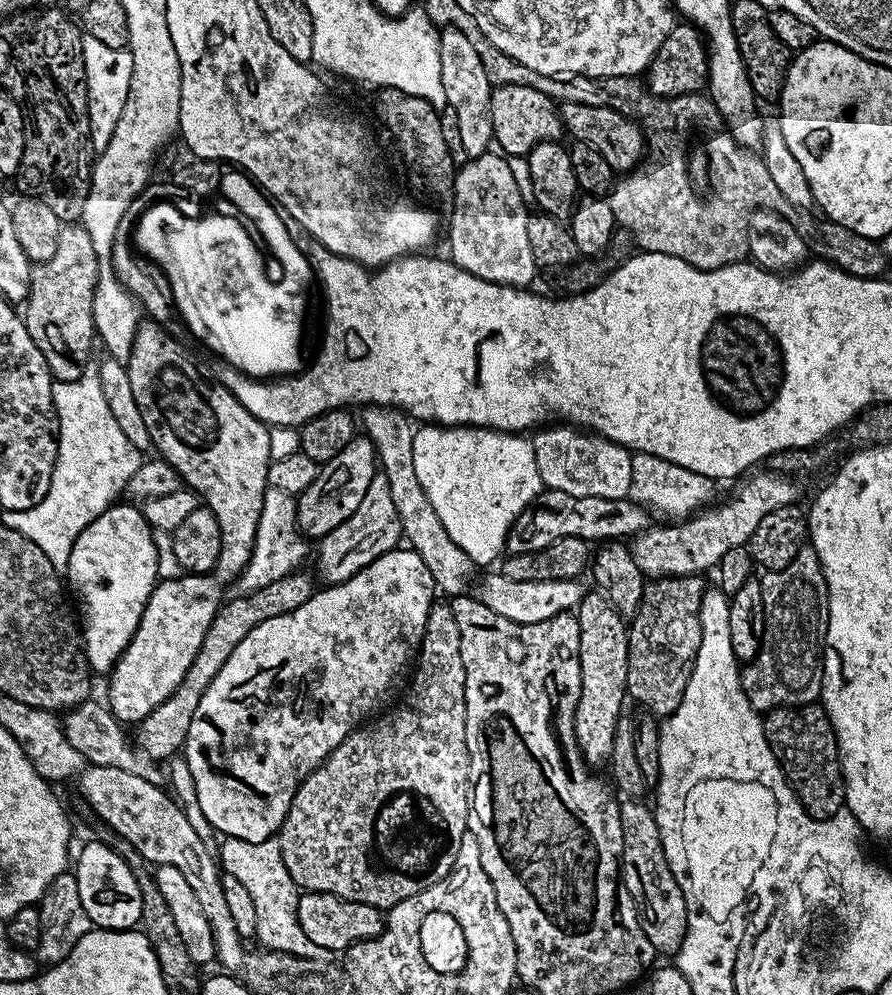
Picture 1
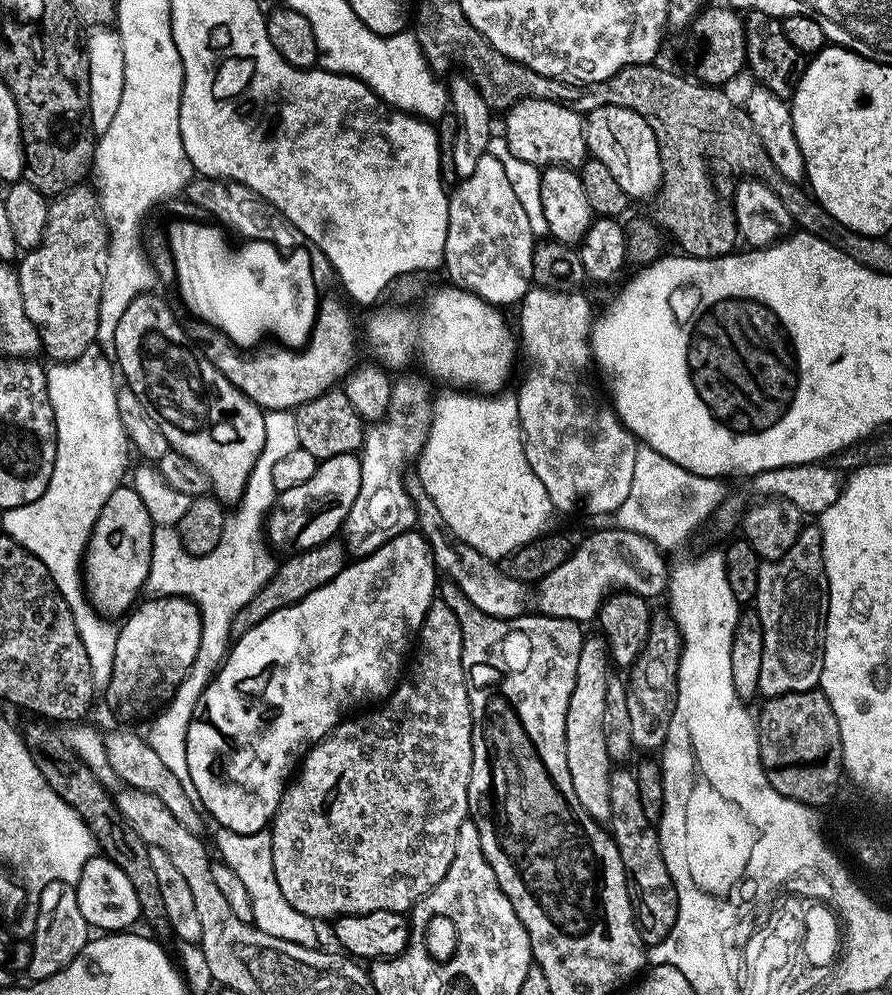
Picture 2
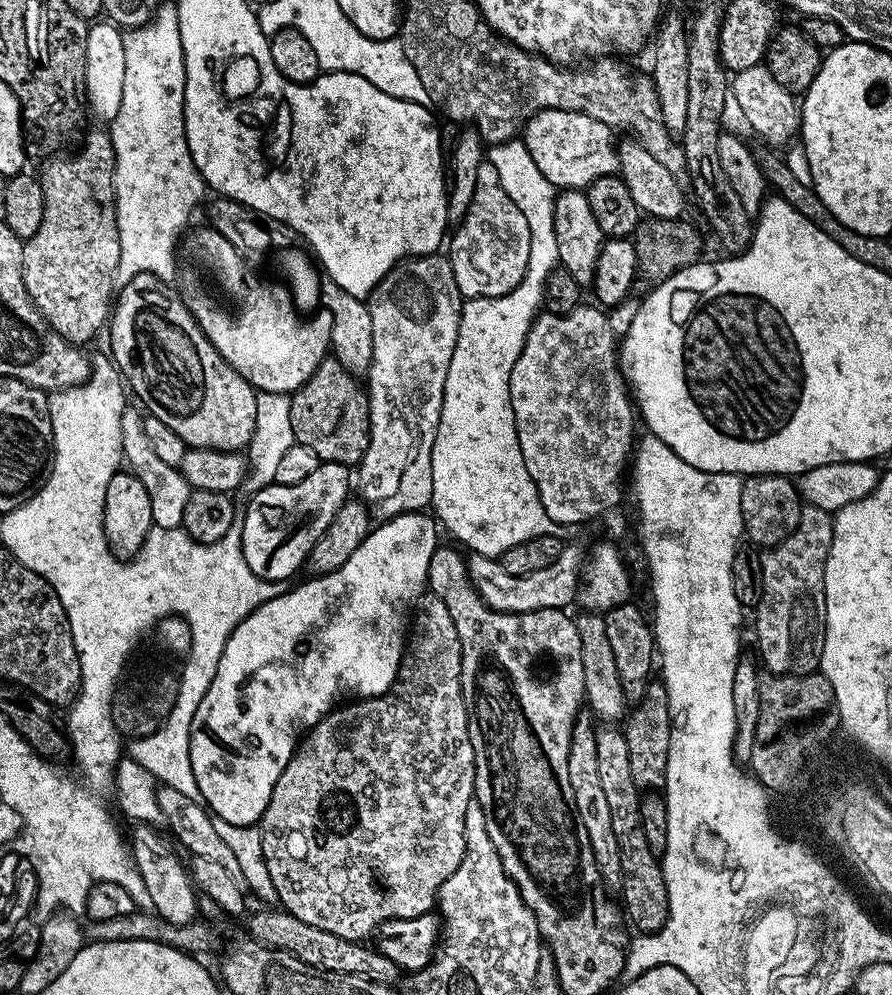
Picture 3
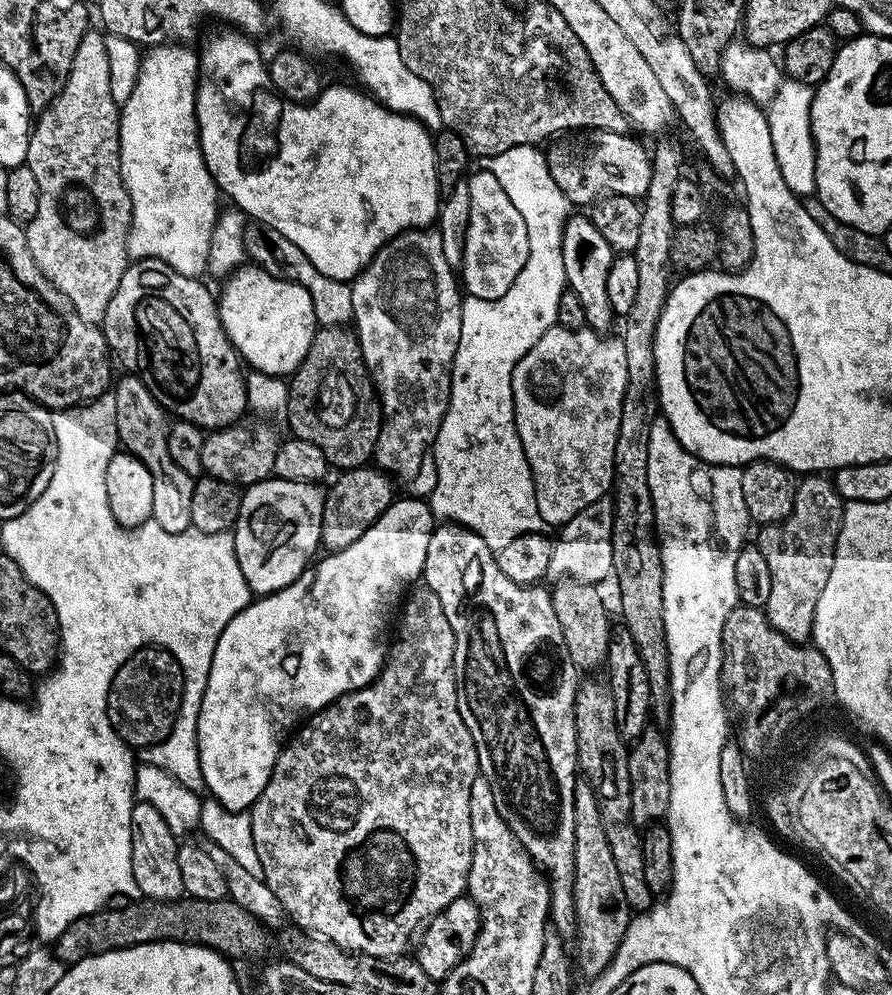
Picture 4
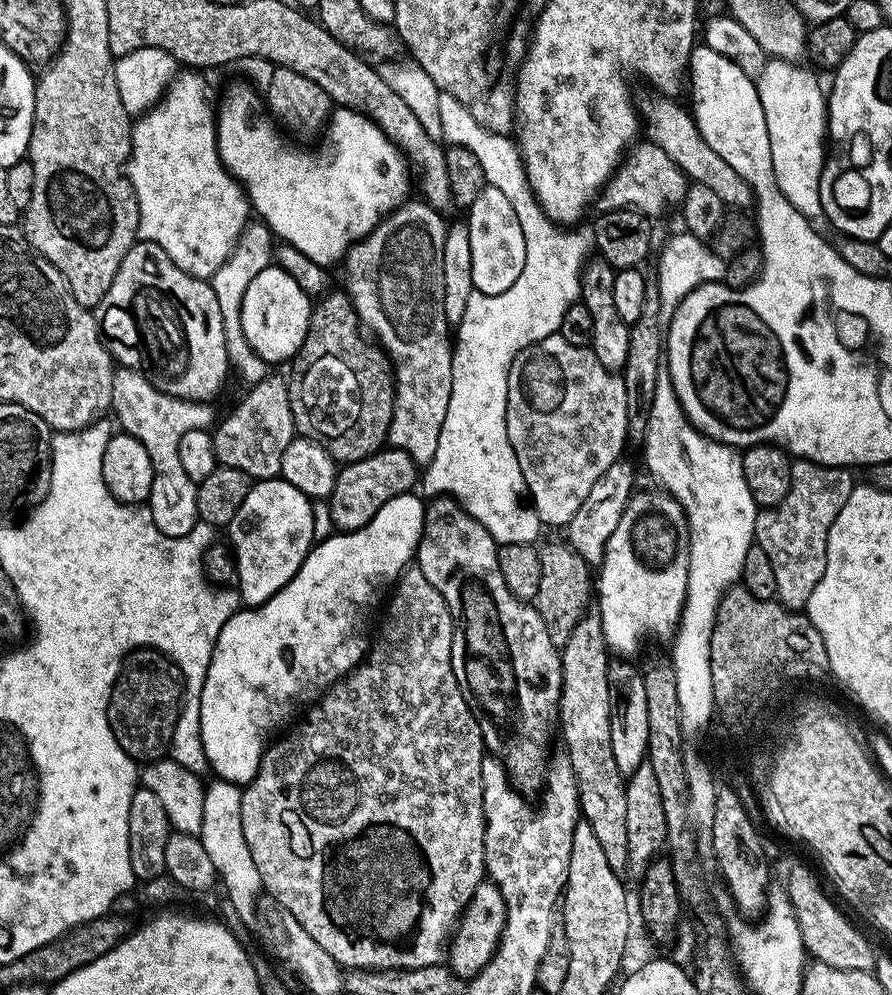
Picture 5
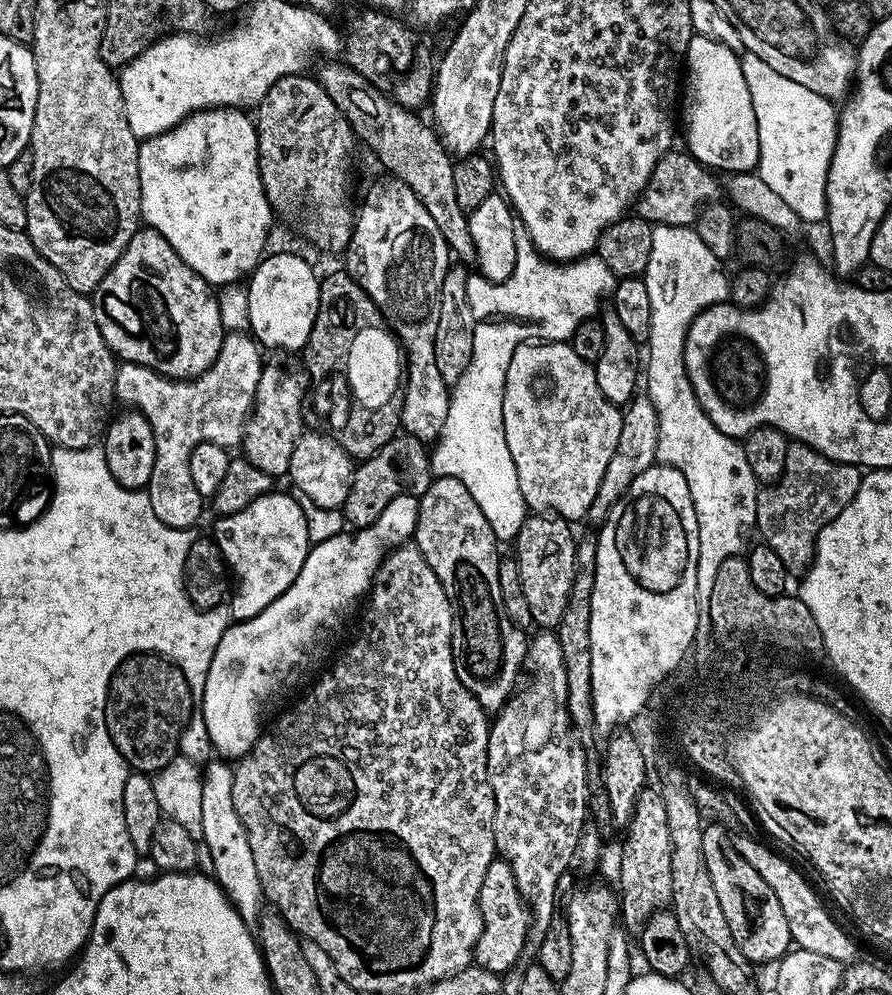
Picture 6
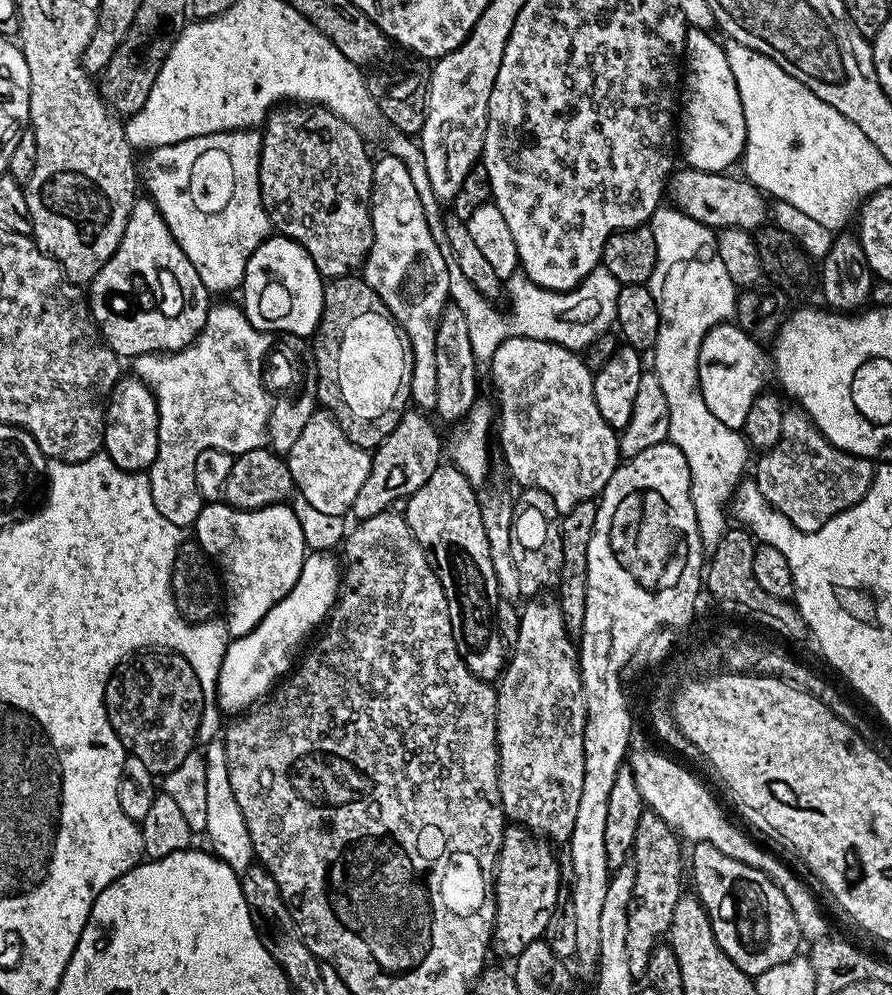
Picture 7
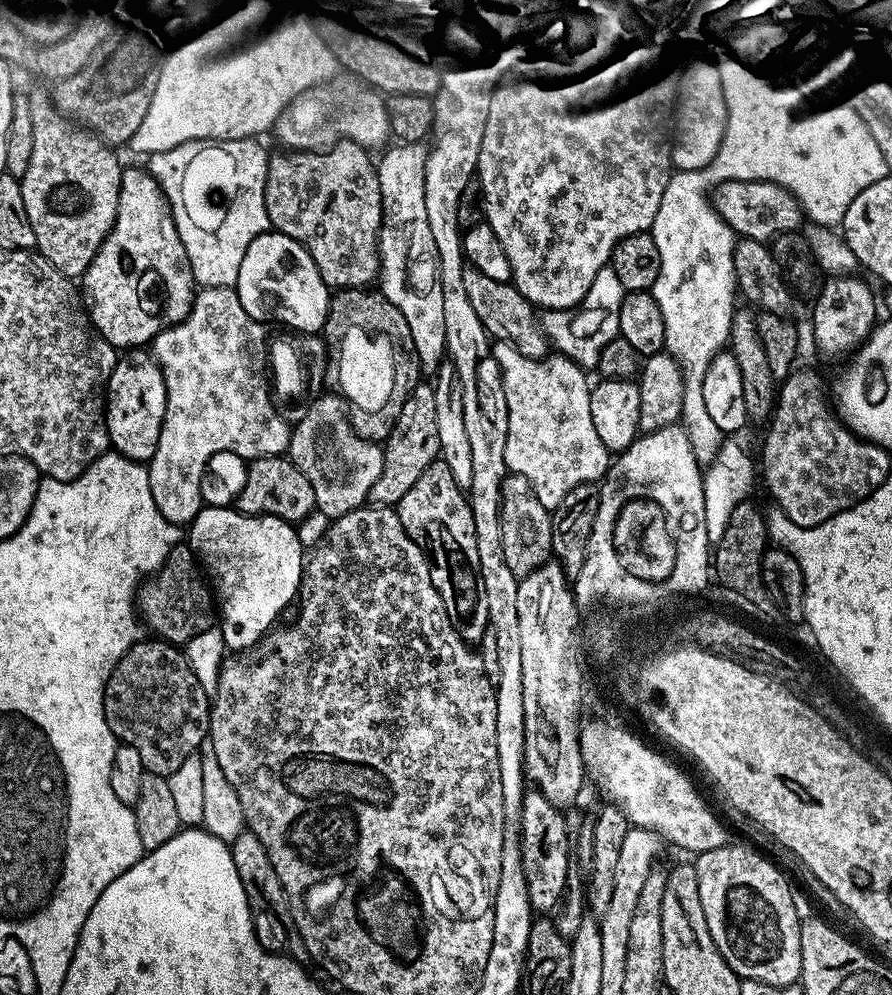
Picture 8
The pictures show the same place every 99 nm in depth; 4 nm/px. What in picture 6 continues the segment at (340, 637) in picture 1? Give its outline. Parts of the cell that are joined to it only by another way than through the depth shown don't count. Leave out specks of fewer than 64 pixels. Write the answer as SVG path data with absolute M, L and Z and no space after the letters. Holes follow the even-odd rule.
M399 496L390 502L390 506L386 506L386 510L382 510L382 514L378 514L370 526L328 536L321 544L313 543L309 547L308 557L300 564L300 573L282 595L274 598L274 602L270 602L270 606L266 606L266 610L256 616L240 618L229 624L222 634L222 642L218 642L218 650L214 650L210 670L206 674L204 697L198 706L198 711L205 718L212 747L221 757L245 756L260 736L260 719L287 694L292 680L298 679L300 672L310 671L315 664L323 665L333 655L332 647L348 615L355 610L360 598L363 595L365 597L371 589L384 557L391 549L399 548L415 537L419 505L417 497Z

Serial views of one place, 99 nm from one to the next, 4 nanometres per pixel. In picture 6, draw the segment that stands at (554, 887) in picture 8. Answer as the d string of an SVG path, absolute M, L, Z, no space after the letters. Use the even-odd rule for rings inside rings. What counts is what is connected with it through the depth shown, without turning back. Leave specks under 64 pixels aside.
M493 858L486 870L486 878L480 891L480 913L484 919L484 929L476 943L474 964L497 974L508 974L524 952L524 946L530 942L532 914L524 902L524 895L514 882L514 870L505 860ZM512 968L512 969L511 969Z

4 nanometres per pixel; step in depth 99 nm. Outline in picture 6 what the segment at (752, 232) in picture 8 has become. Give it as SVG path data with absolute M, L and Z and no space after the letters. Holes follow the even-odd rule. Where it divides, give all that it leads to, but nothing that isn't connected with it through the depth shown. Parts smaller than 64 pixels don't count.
M673 150L666 153L654 166L654 174L649 178L648 185L634 205L635 215L641 216L649 224L669 224L683 228L695 225L700 210L721 195L722 184L715 180L713 173L704 165L699 164L692 153L687 150Z

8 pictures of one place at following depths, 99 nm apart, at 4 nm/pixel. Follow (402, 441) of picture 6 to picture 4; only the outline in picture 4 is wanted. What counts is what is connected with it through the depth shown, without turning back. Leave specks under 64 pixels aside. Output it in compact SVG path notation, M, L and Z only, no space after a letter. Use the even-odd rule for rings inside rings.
M375 466L350 468L339 473L340 476L324 494L322 510L322 534L320 543L325 553L346 550L353 542L358 542L374 522L391 506L394 499L394 484L385 473Z

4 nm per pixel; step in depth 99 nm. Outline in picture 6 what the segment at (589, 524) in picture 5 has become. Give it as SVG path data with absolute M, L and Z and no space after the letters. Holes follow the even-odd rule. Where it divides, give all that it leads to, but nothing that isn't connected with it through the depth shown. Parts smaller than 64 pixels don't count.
M646 394L637 395L623 409L623 414L622 434L618 434L618 446L614 446L614 458L610 458L610 466L606 466L606 474L602 474L602 486L598 486L598 494L588 511L589 521L602 522L607 518L612 503L627 490L630 482L634 482L634 478L642 474L642 470L657 463L658 410L654 410L654 402Z

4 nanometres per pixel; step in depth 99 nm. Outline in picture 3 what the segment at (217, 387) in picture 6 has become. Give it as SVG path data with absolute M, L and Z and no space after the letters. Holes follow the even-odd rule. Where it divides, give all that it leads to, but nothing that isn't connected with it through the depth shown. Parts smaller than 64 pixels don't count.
M125 407L122 414L123 463L126 465L127 471L133 472L138 478L138 482L142 482L142 486L146 486L146 494L150 494L150 514L153 525L157 529L179 529L182 525L182 514L186 514L186 502L190 491L188 483L179 468L166 466L166 462L162 462L162 458L158 458L158 454L154 454L154 446L150 446L150 438L146 438L141 409L136 408Z

